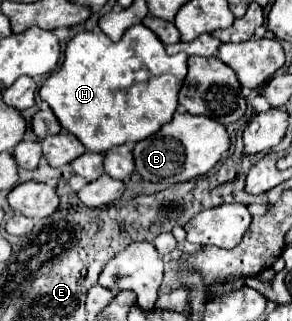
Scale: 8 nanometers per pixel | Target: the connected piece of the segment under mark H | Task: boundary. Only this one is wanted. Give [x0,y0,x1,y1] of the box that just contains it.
[39,23,187,153]

